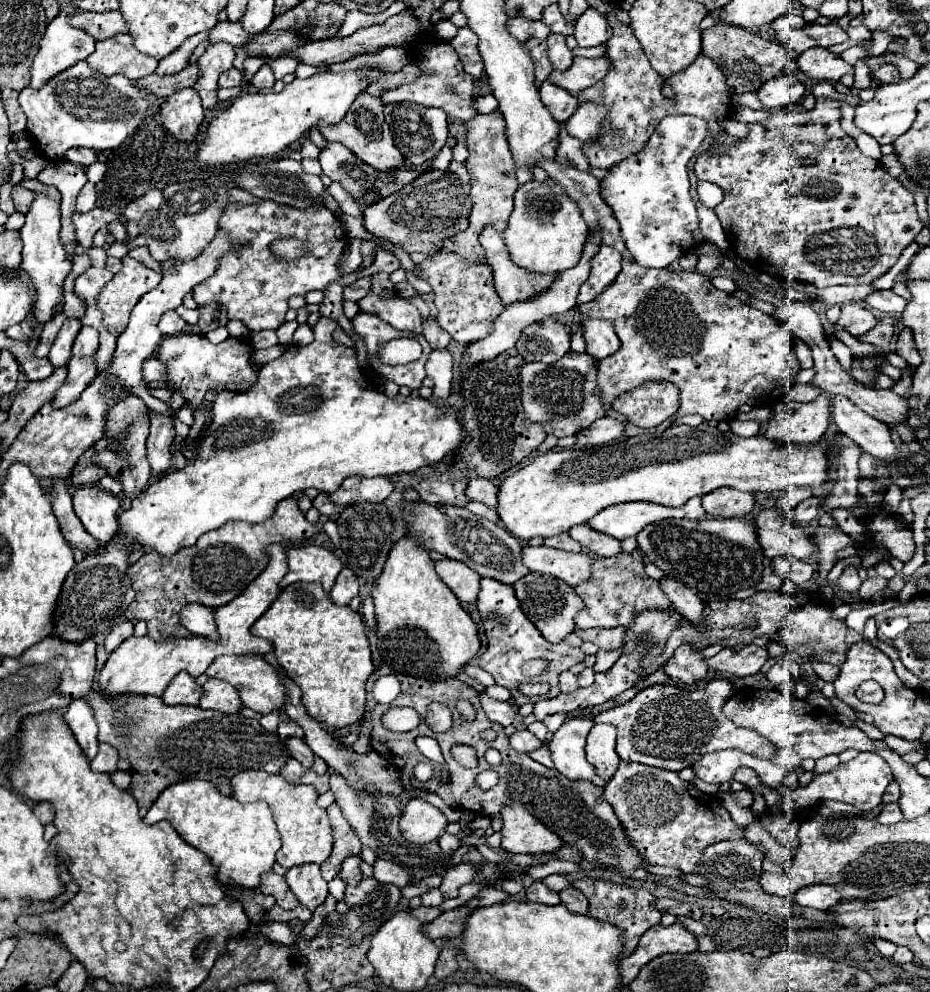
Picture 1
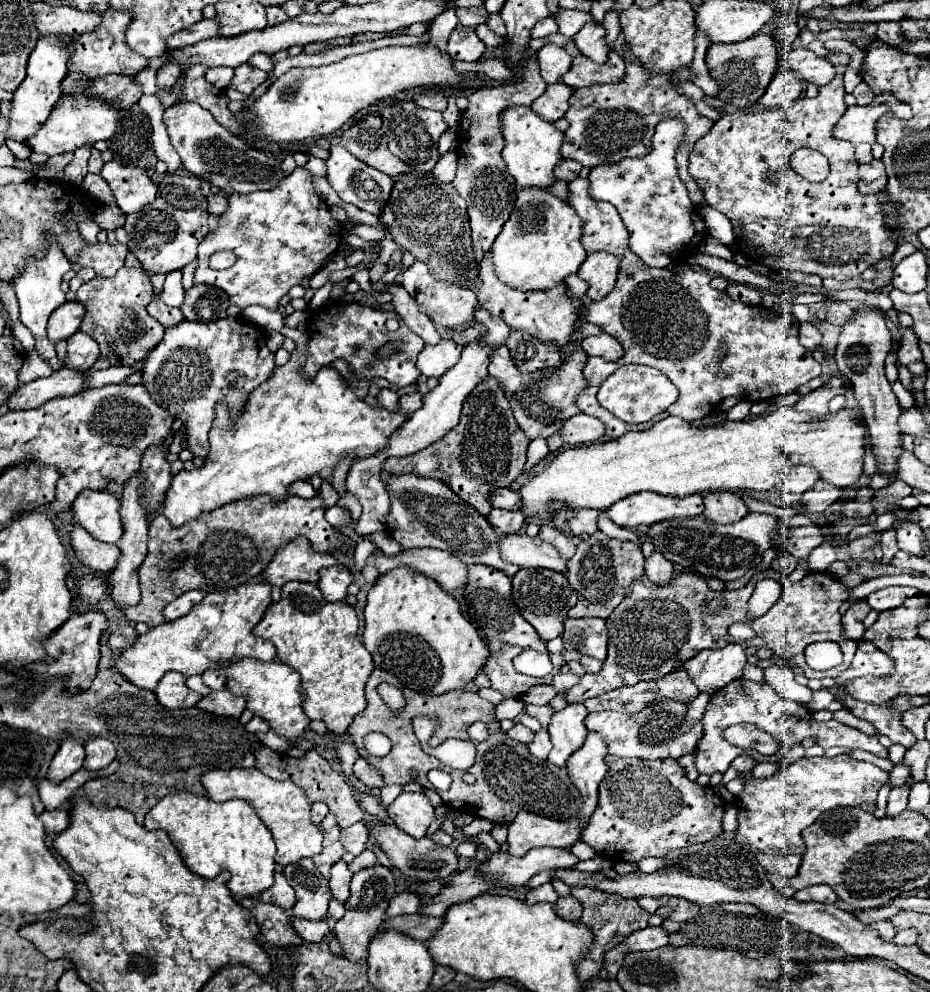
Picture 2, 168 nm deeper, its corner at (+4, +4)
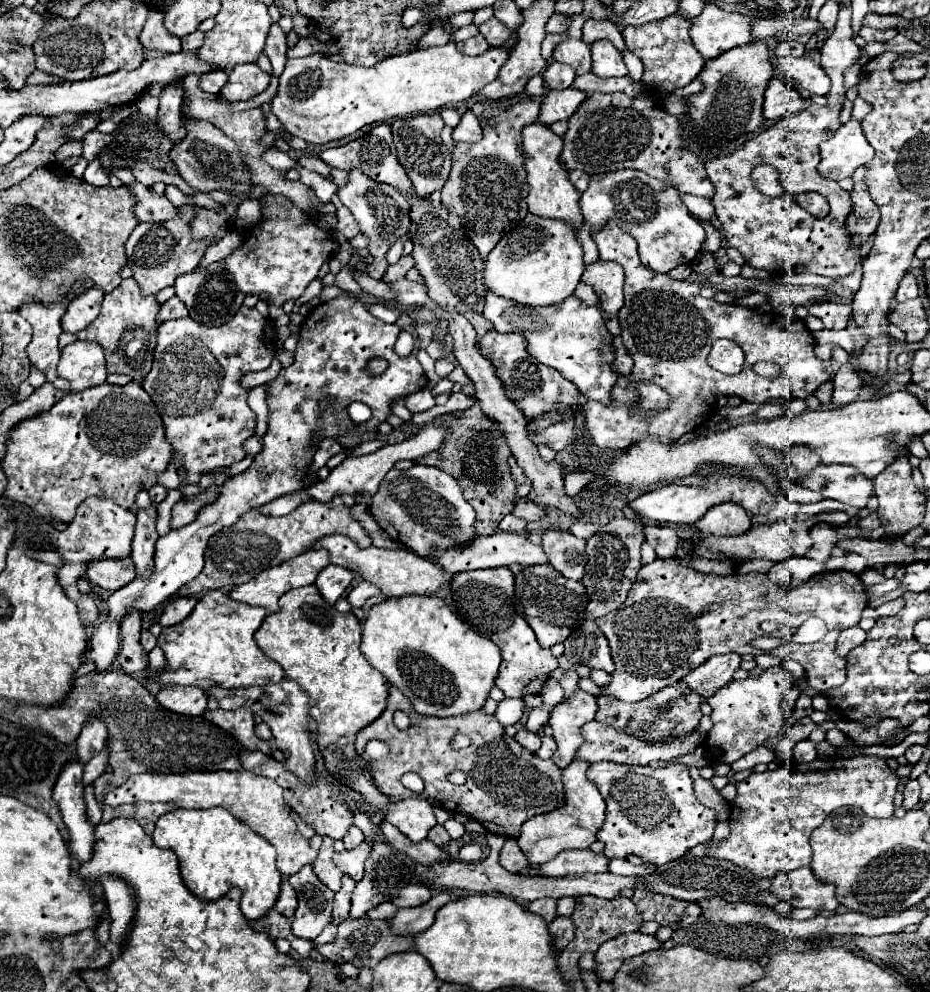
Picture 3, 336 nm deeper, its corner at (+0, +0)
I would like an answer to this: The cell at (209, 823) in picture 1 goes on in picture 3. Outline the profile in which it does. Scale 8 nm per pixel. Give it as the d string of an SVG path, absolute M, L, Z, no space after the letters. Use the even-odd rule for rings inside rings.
M222 807L170 811L170 813L166 813L166 815L162 815L158 819L156 829L152 833L152 839L154 839L154 845L158 845L162 849L172 849L178 855L180 875L182 875L184 885L190 889L192 895L196 895L202 901L220 899L232 887L240 887L242 893L244 893L240 909L242 909L246 919L256 921L256 919L264 917L274 907L274 903L276 903L276 899L280 895L282 875L276 869L276 849L266 839L252 833L248 829L248 825L244 825L242 821L232 817L232 813L226 813L226 809L222 809Z

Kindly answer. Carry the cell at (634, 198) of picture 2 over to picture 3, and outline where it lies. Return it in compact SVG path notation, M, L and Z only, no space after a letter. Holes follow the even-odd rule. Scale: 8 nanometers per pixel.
M620 169L592 175L578 205L590 233L602 229L608 219L618 221L618 227L636 239L642 263L656 273L668 273L678 265L692 263L706 239L700 221L680 201L680 193L670 183L652 179L642 171Z

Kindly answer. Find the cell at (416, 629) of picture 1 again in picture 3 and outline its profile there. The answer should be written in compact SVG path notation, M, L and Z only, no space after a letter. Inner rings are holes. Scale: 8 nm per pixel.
M432 595L390 597L374 605L362 631L362 653L394 687L398 687L414 705L416 713L428 717L456 717L484 707L500 667L500 649L486 637L462 623L448 605Z

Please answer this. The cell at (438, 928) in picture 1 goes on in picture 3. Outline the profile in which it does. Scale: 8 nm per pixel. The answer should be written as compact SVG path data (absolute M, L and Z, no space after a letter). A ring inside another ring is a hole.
M348 917L346 921L342 921L338 925L338 933L336 933L336 939L328 945L320 945L316 947L326 959L342 965L342 963L352 963L356 965L358 969L362 967L368 967L368 969L374 969L384 957L390 957L394 953L404 953L404 951L410 951L412 949L412 937L396 937L390 933L390 927L386 921L374 921L374 919L368 919L368 917L362 917L362 919L352 919Z

